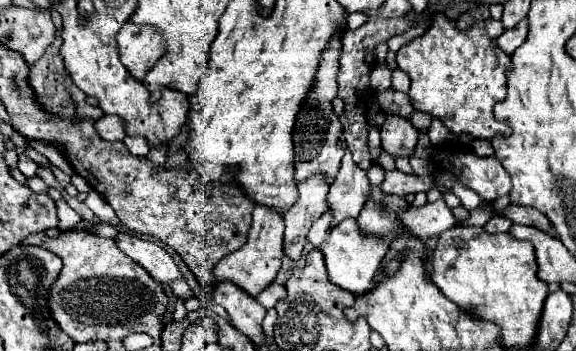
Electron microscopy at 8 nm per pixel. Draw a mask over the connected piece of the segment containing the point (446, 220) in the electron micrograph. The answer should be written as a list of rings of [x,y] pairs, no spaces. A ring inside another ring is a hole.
[[[439,198],[437,202],[427,202],[421,208],[409,206],[403,212],[399,212],[397,218],[401,224],[405,224],[423,242],[429,236],[441,234],[441,232],[445,232],[457,224],[455,216],[451,214],[451,210],[443,202],[443,198]]]

